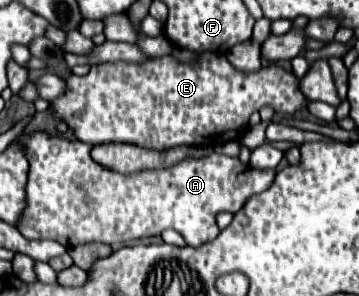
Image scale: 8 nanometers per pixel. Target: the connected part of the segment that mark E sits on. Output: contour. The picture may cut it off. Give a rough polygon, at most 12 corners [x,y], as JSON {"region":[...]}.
{"region":[[276,63],[92,65],[52,101],[90,145],[220,149],[270,105],[308,107]]}

